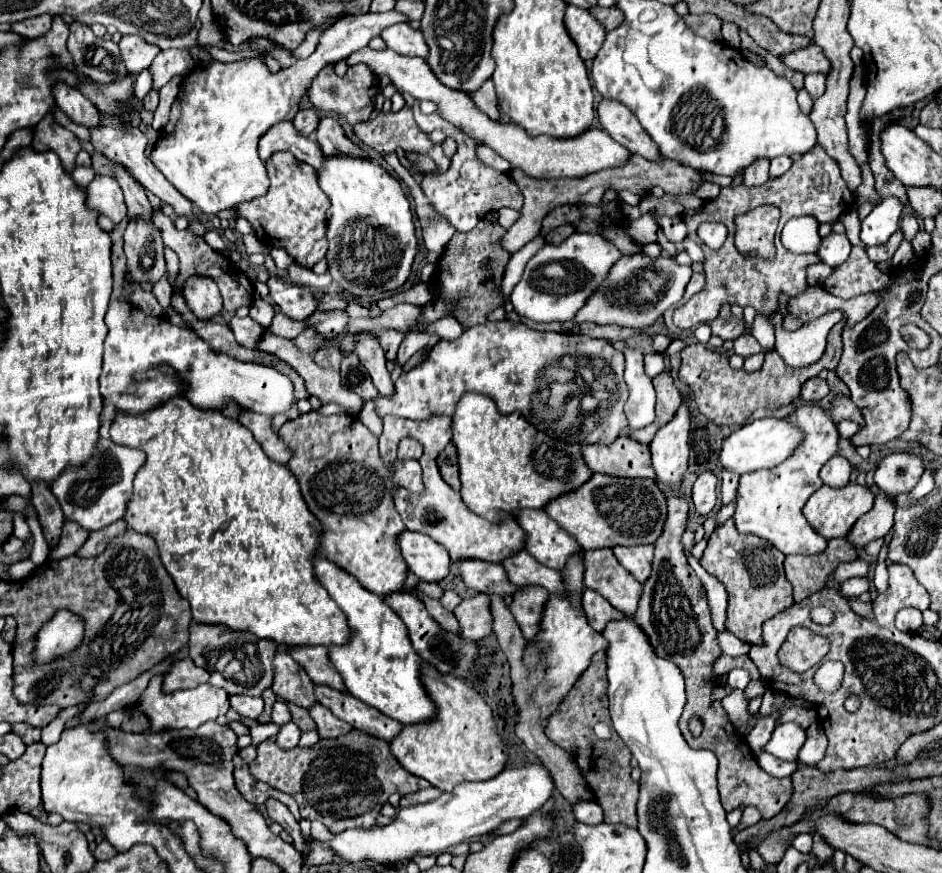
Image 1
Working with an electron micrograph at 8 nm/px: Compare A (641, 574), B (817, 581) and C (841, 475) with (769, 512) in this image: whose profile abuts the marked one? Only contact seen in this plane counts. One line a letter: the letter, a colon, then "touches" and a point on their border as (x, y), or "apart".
A: apart
B: touches (808, 554)
C: touches (823, 466)

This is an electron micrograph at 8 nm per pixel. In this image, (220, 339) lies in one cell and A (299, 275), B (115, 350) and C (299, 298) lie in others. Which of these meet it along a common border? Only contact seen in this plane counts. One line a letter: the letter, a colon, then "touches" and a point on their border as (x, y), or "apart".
A: apart
B: touches (244, 361)
C: apart

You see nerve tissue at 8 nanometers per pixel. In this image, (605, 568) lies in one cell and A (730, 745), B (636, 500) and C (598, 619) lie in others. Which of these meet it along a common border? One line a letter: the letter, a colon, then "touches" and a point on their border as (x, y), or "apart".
A: touches (639, 598)
B: touches (597, 548)
C: touches (605, 599)

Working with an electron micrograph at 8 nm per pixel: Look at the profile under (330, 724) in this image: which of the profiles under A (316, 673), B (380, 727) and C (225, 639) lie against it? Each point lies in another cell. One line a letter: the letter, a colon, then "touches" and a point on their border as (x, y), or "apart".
A: apart
B: touches (335, 715)
C: apart

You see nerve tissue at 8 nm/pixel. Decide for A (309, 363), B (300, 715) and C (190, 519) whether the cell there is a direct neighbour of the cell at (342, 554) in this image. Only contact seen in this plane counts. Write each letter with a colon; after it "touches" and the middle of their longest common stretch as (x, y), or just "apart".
A: touches (351, 415)
B: apart
C: touches (307, 505)

